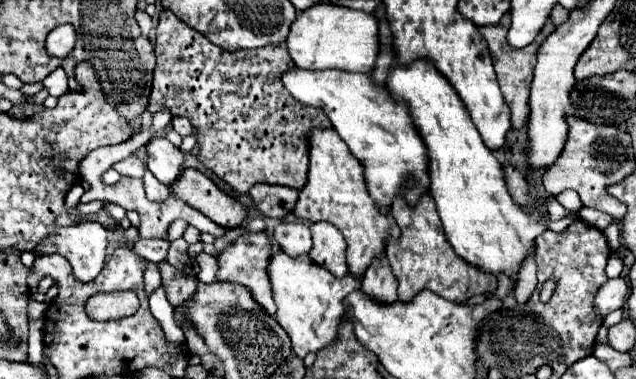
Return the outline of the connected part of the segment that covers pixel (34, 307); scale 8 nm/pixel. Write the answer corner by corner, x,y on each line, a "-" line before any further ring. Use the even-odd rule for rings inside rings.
30,298
30,302
28,302
29,321
42,318
46,310
48,310
48,304
46,304
46,302
38,302
36,298

